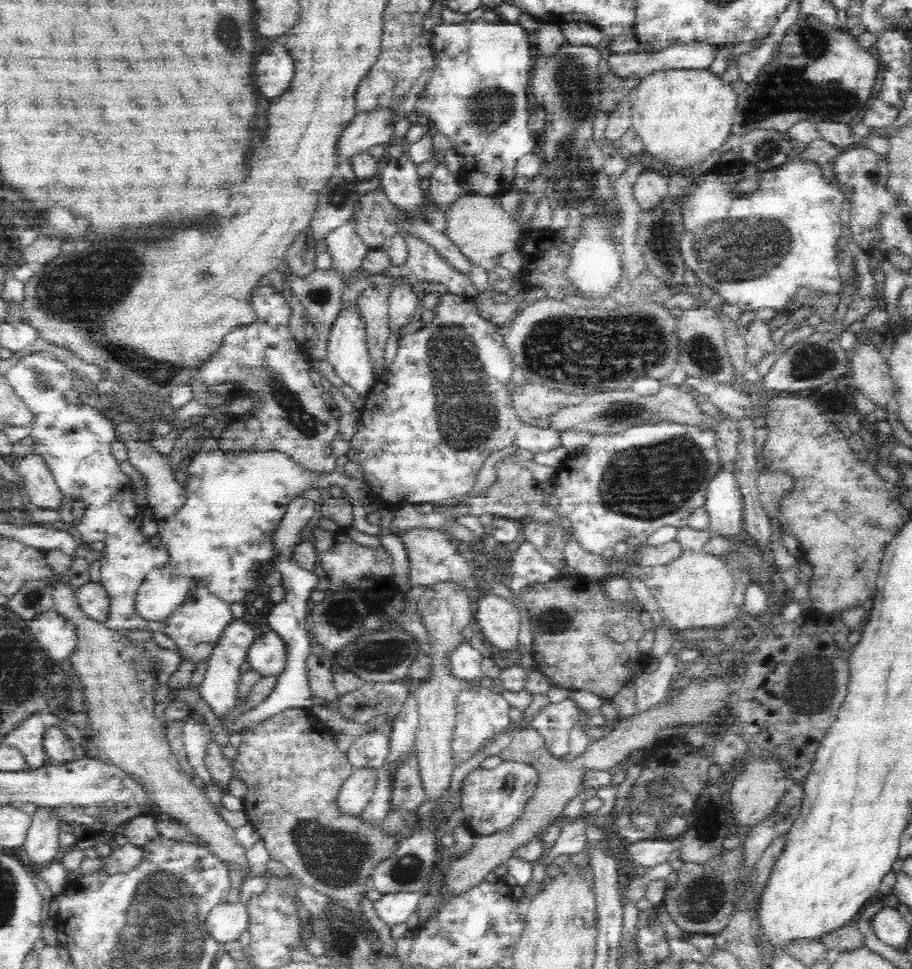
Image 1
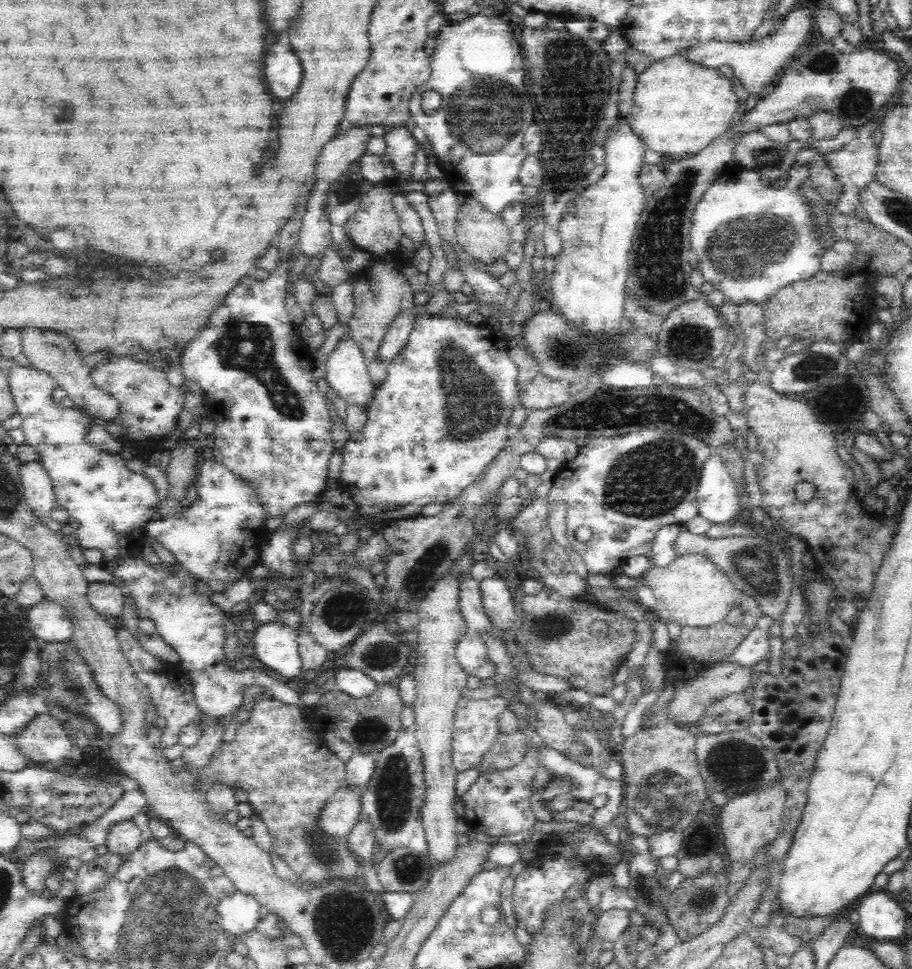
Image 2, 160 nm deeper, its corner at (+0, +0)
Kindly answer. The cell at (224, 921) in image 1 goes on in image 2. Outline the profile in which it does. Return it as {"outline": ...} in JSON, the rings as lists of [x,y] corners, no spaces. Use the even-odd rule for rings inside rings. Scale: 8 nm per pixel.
{"outline":[[[236,891],[234,894],[222,898],[220,904],[216,907],[217,917],[216,922],[219,928],[224,928],[224,931],[230,935],[241,937],[242,934],[252,931],[256,923],[261,918],[258,914],[261,911],[261,904],[251,894]]]}

